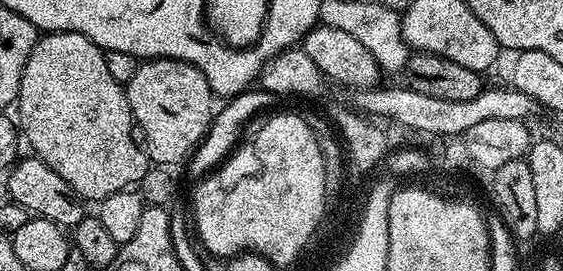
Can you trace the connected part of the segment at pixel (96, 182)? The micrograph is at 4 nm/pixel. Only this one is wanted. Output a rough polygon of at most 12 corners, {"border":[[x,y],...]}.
{"border":[[55,30],[20,76],[25,145],[87,203],[147,172],[102,47]]}

